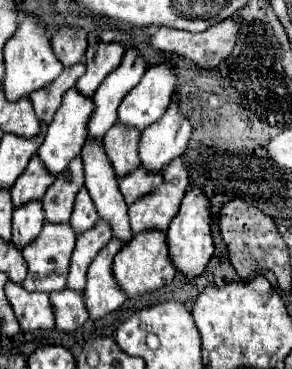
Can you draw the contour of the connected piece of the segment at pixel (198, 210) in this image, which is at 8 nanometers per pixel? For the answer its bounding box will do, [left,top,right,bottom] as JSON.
[167,188,213,276]

